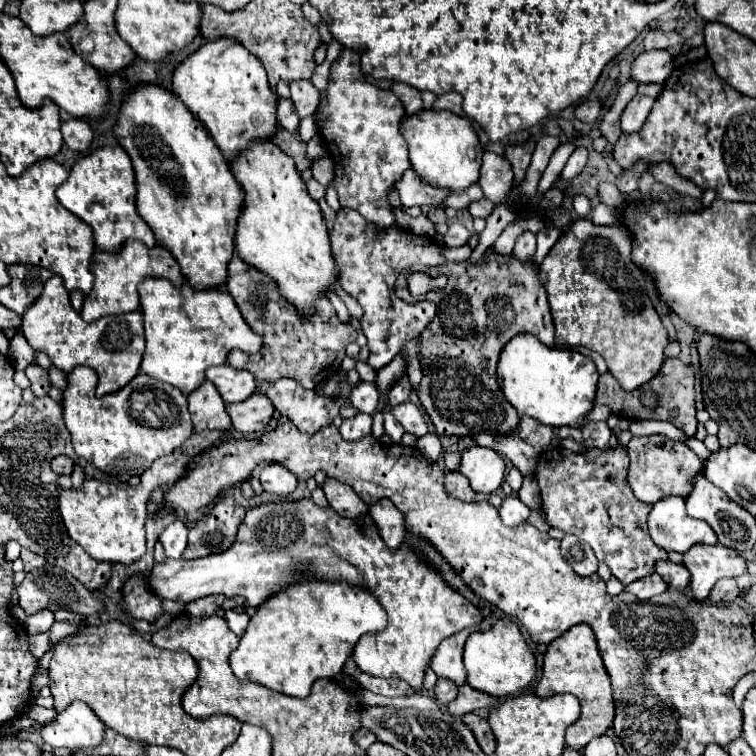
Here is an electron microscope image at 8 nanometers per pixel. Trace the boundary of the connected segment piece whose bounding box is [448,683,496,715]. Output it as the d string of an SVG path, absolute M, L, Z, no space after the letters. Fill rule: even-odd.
M464 683L464 685L458 687L458 697L448 705L448 711L452 715L464 715L468 711L492 707L492 705L496 705L496 697L482 693L482 691L476 691L476 689L472 689L470 685Z

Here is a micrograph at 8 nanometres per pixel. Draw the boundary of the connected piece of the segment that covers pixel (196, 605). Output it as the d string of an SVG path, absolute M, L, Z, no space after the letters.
M222 595L202 597L202 599L198 599L198 601L190 601L190 603L186 605L186 611L188 611L190 615L196 615L196 617L208 617L208 615L212 615L224 601L226 601L226 597L222 597Z

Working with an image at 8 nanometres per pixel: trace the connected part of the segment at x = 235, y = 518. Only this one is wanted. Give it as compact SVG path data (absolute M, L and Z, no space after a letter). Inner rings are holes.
M224 497L214 509L198 519L188 537L184 559L200 559L226 551L236 537L236 529L244 519L246 509L238 505L232 497Z

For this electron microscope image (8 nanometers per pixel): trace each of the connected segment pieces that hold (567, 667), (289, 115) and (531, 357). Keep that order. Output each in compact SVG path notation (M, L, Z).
M578 623L548 645L548 649L544 653L542 679L536 685L534 693L540 697L550 697L556 693L572 693L580 699L580 705L582 705L580 717L576 723L572 723L566 729L566 745L568 747L582 751L588 745L588 741L606 733L606 729L610 727L610 721L614 719L614 701L612 701L610 679L602 665L602 659L600 659L598 647L596 647L596 637L594 637L594 631L590 629L590 625Z
M278 97L278 103L276 103L276 117L278 117L278 125L282 125L286 131L294 133L298 129L298 115L294 113L294 105L290 99L282 99Z
M520 333L504 345L496 375L504 397L520 415L530 415L550 427L580 427L584 415L594 407L600 377L590 357L570 349L548 347L530 333Z

